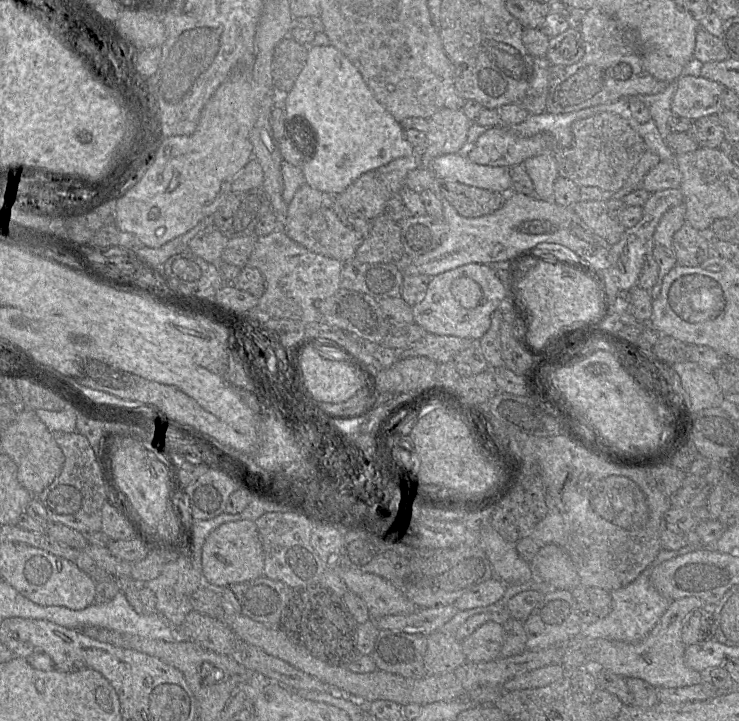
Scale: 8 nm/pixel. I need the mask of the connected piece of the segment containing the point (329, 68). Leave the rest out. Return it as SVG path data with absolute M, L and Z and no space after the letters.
M335 44L309 48L304 69L293 88L281 97L286 127L290 121L308 136L310 151L304 152L301 169L305 183L316 190L340 194L362 174L414 152L400 123L375 98L358 68Z

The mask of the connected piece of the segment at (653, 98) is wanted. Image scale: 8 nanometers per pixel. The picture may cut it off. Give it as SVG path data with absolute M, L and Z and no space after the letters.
M677 81L669 83L667 87L658 94L641 96L641 101L650 111L651 119L655 121L664 141L672 132L670 120L673 117L672 100L676 90Z

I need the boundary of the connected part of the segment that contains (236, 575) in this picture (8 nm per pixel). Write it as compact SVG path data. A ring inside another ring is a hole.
M250 520L226 522L214 529L202 548L203 583L212 588L242 583L263 575L264 552L256 523Z

